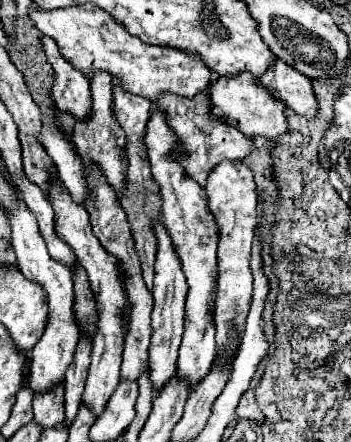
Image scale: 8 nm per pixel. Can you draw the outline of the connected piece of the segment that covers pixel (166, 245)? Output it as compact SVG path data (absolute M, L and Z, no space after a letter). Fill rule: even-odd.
M156 225L158 235L158 253L154 263L154 311L152 311L152 345L150 345L150 381L156 385L156 389L164 387L164 383L176 373L176 359L178 349L182 341L184 331L184 301L188 293L186 277L180 269L180 261L176 259L176 253L172 249L172 239L168 237L168 229L164 225Z

